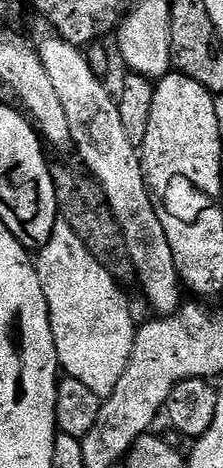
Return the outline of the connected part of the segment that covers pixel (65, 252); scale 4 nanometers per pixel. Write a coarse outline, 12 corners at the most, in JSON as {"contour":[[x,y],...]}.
{"contour":[[70,222],[35,257],[65,377],[107,398],[138,327]]}

